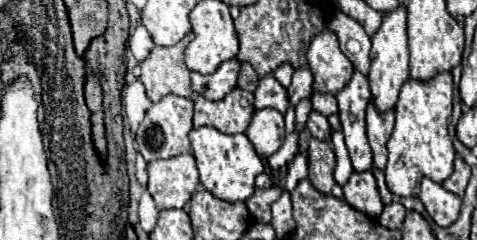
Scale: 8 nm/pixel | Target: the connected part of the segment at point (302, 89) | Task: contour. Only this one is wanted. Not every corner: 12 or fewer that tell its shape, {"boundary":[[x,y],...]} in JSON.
{"boundary":[[296,70],[288,88],[290,106],[312,94],[312,72]]}

